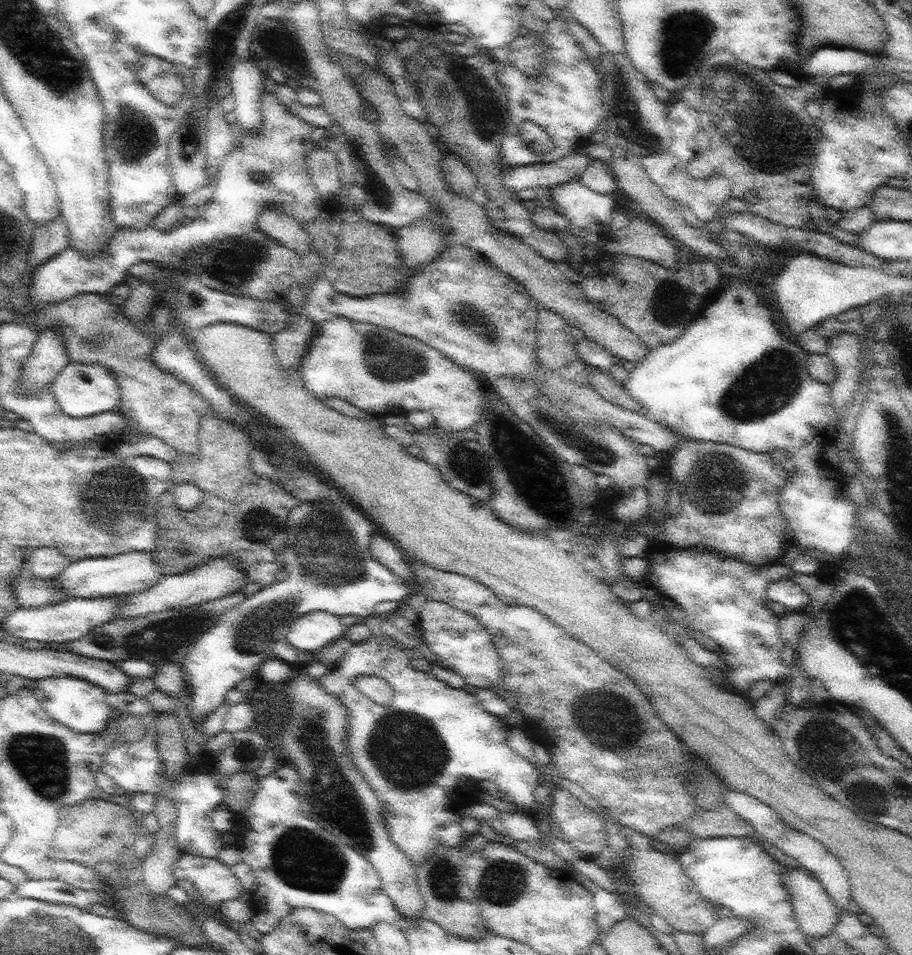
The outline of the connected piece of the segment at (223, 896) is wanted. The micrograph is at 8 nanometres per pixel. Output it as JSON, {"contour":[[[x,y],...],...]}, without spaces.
{"contour":[[[182,854],[172,869],[176,880],[194,882],[215,908],[223,902],[240,899],[244,893],[242,881],[220,858]]]}

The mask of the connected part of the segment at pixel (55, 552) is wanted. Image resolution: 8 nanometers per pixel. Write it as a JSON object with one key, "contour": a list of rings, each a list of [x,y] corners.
{"contour":[[[40,547],[32,550],[31,556],[27,559],[27,564],[34,577],[42,580],[53,580],[73,563],[68,556],[65,556],[57,548]]]}

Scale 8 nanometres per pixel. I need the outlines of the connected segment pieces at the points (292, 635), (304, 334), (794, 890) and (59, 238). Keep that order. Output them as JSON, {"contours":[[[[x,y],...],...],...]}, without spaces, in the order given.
{"contours":[[[[314,611],[302,615],[296,622],[289,624],[284,640],[300,652],[320,650],[346,635],[349,627],[342,623],[339,616],[326,611]]],[[[298,315],[284,330],[272,335],[274,351],[278,357],[278,363],[284,371],[301,368],[302,355],[308,349],[314,329],[314,322]]],[[[786,866],[786,889],[790,891],[791,902],[801,932],[810,939],[822,939],[833,935],[834,928],[842,916],[842,910],[831,900],[823,884],[804,866]]],[[[60,214],[52,223],[44,224],[35,229],[30,244],[28,263],[34,272],[36,267],[48,262],[53,256],[70,246],[70,230],[64,215]]]]}

